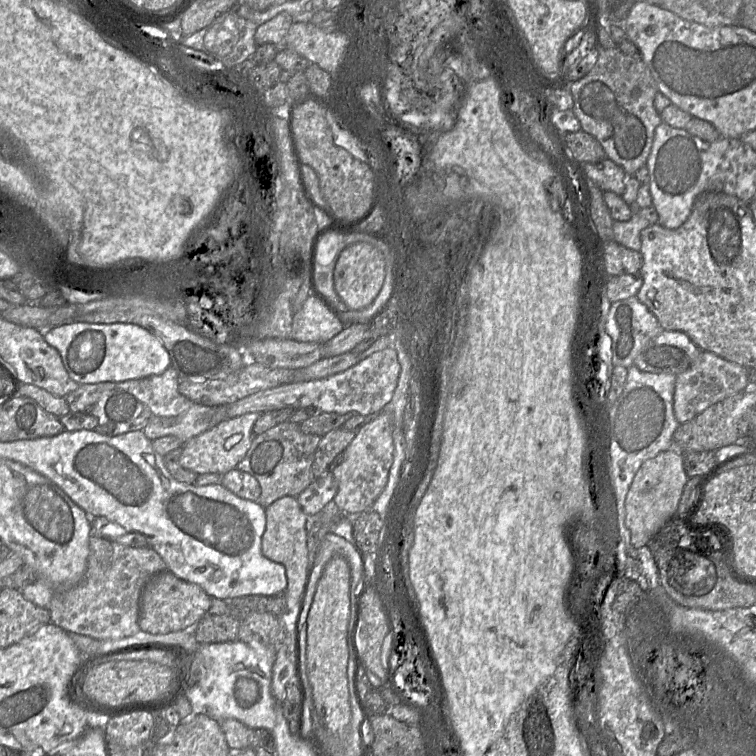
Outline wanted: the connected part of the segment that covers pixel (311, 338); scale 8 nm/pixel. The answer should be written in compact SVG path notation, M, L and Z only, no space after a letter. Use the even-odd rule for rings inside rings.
M312 291L293 318L291 339L324 344L342 329L341 322Z

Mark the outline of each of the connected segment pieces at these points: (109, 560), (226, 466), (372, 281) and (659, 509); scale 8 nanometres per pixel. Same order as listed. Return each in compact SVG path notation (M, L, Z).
M91 535L85 575L73 588L56 592L49 604L50 622L68 633L97 640L117 640L137 633L140 600L144 586L155 574L167 570L167 564L151 547L130 547Z
M251 412L226 419L213 428L191 438L182 446L182 453L179 458L180 465L198 475L205 473L224 475L237 468L238 463L249 450L254 436L256 436L252 428L260 414Z
M357 242L344 248L334 267L335 291L350 310L369 306L377 297L385 277L385 263L382 253L369 243Z
M677 448L662 451L642 463L625 499L626 525L635 547L647 545L650 539L673 517L687 480L682 451Z

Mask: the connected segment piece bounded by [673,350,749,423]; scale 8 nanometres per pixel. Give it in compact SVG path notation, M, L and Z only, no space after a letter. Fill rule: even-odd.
M702 350L695 362L678 374L675 380L673 409L678 422L686 422L713 403L738 393L749 386L748 368L709 350Z

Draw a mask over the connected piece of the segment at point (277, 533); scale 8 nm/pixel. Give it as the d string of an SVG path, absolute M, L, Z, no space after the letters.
M284 496L266 508L266 529L262 536L261 550L268 559L281 563L286 569L287 587L284 591L287 609L301 605L310 571L307 547L307 518L297 497Z

